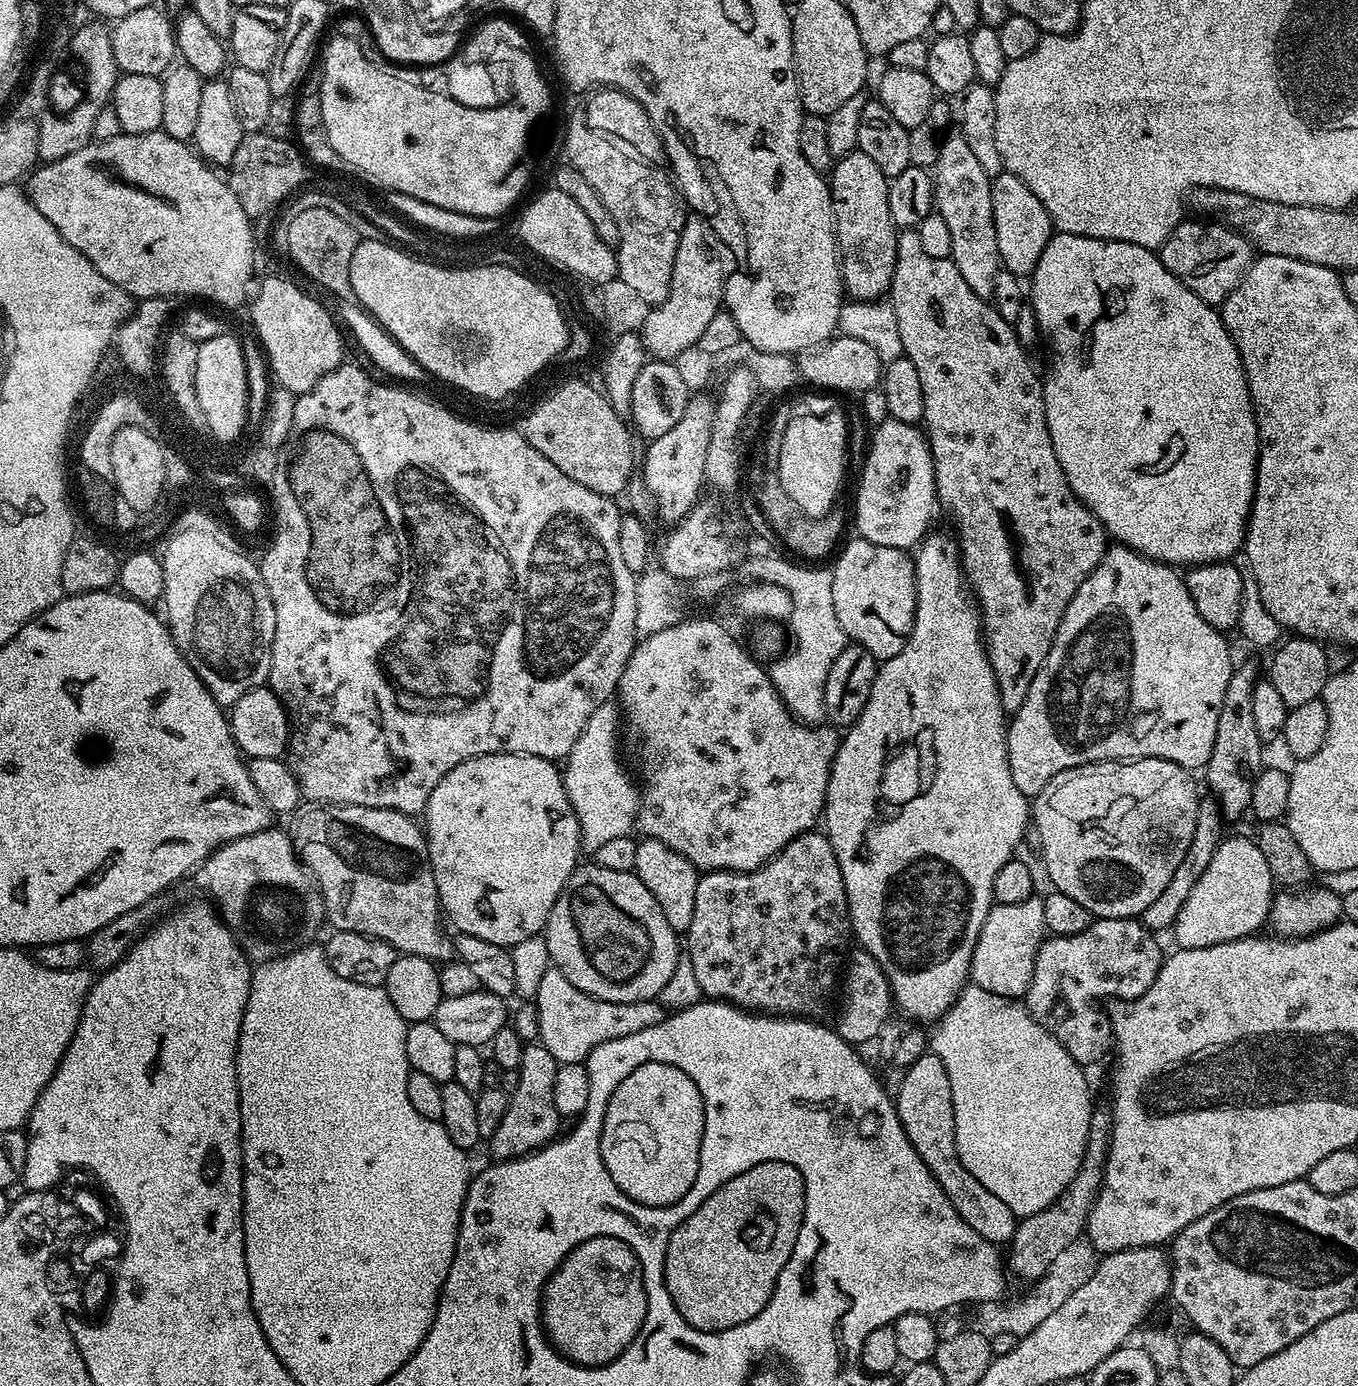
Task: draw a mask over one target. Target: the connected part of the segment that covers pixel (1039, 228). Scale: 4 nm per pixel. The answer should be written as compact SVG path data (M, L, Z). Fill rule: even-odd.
M1003 171L992 180L992 201L994 202L994 226L998 230L998 250L1003 267L1021 277L1031 277L1038 266L1038 258L1042 258L1042 250L1046 250L1048 240L1054 235L1052 220L1048 212L1038 202L1038 198L1014 174Z

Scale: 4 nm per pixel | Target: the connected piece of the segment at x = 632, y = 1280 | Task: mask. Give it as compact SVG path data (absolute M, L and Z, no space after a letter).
M613 1236L582 1242L558 1266L544 1288L540 1318L549 1344L573 1364L601 1368L634 1342L648 1313L642 1266L632 1247Z

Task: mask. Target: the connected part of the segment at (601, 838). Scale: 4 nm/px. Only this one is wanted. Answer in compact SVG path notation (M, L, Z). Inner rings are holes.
M615 703L598 706L590 714L590 722L582 726L582 734L578 734L578 742L574 742L562 768L564 789L578 818L580 842L588 854L595 854L607 840L629 835L638 824L642 792L616 757L620 728L622 732L622 712Z

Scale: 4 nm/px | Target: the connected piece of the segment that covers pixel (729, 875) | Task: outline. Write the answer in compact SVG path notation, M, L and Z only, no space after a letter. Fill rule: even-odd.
M823 831L804 832L794 838L783 848L773 860L755 868L753 872L704 872L698 882L698 894L694 894L694 918L686 933L686 960L692 963L692 976L698 987L704 991L705 997L723 1000L737 1008L751 1010L757 1014L775 1014L789 1018L812 1018L824 1004L828 991L838 984L846 953L853 939L852 923L848 917L848 899L846 886L842 882L842 870L838 870L838 858L834 858L834 850L830 846L827 835Z

